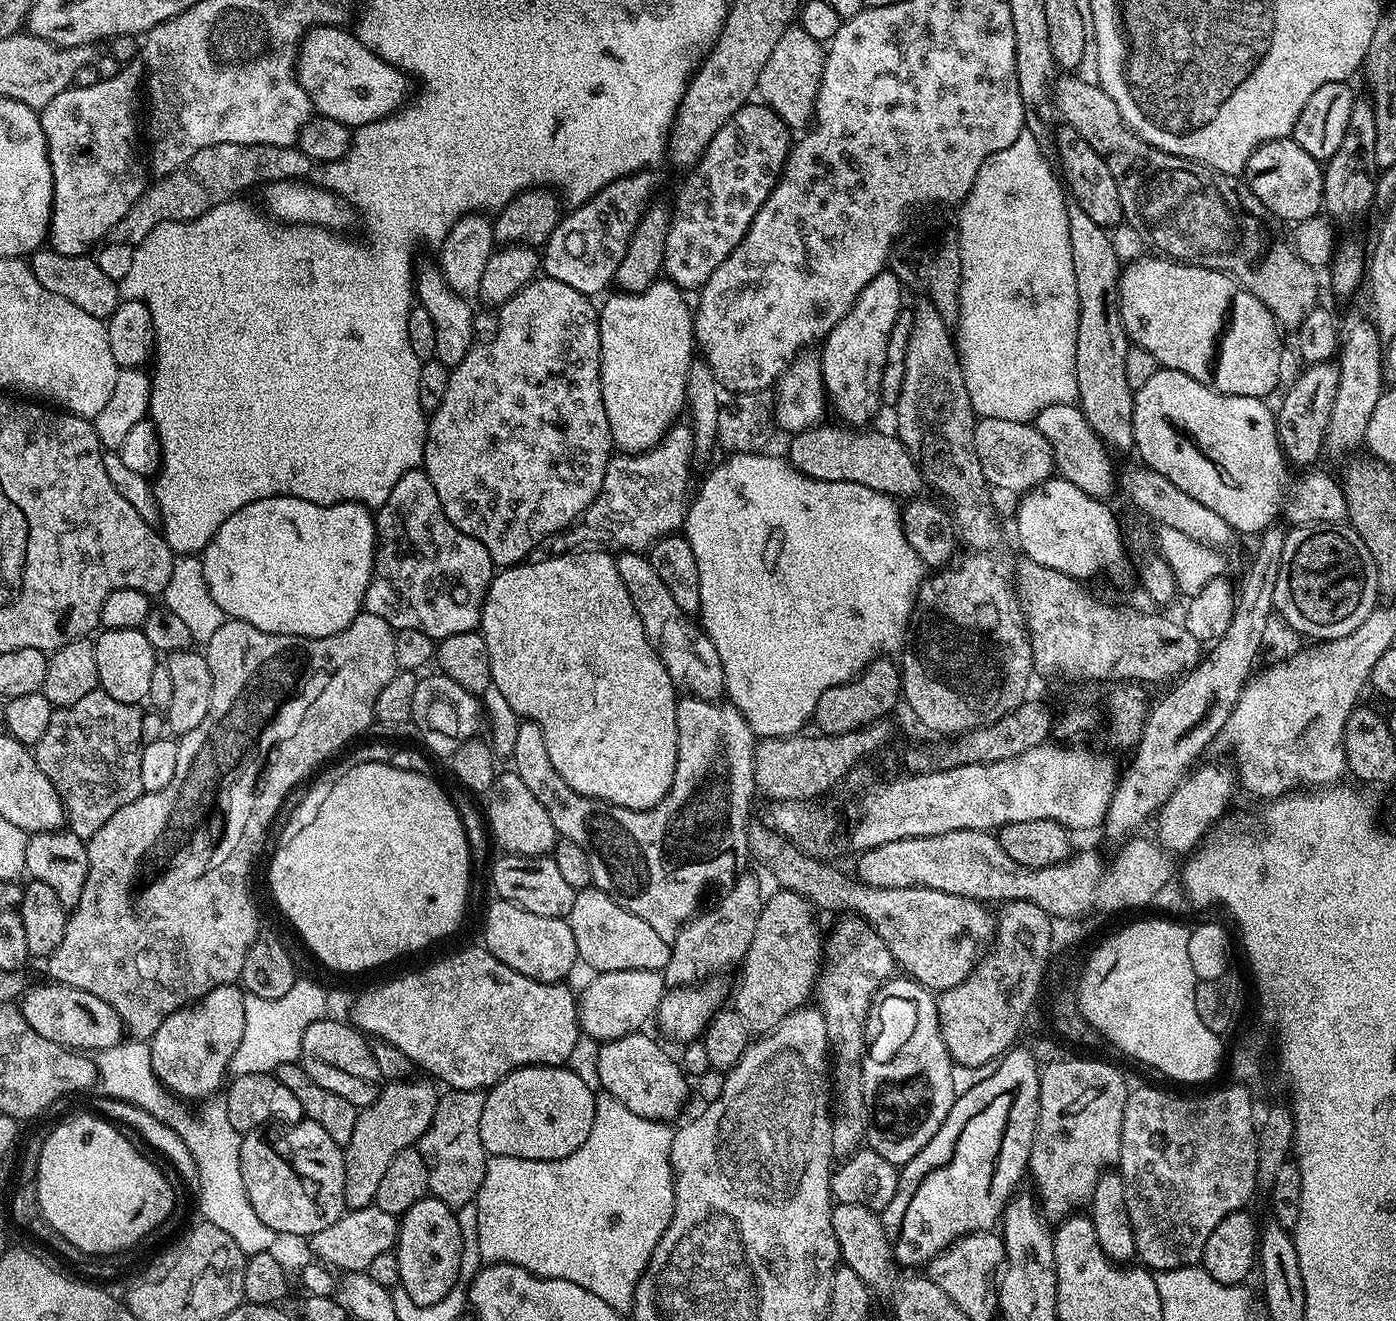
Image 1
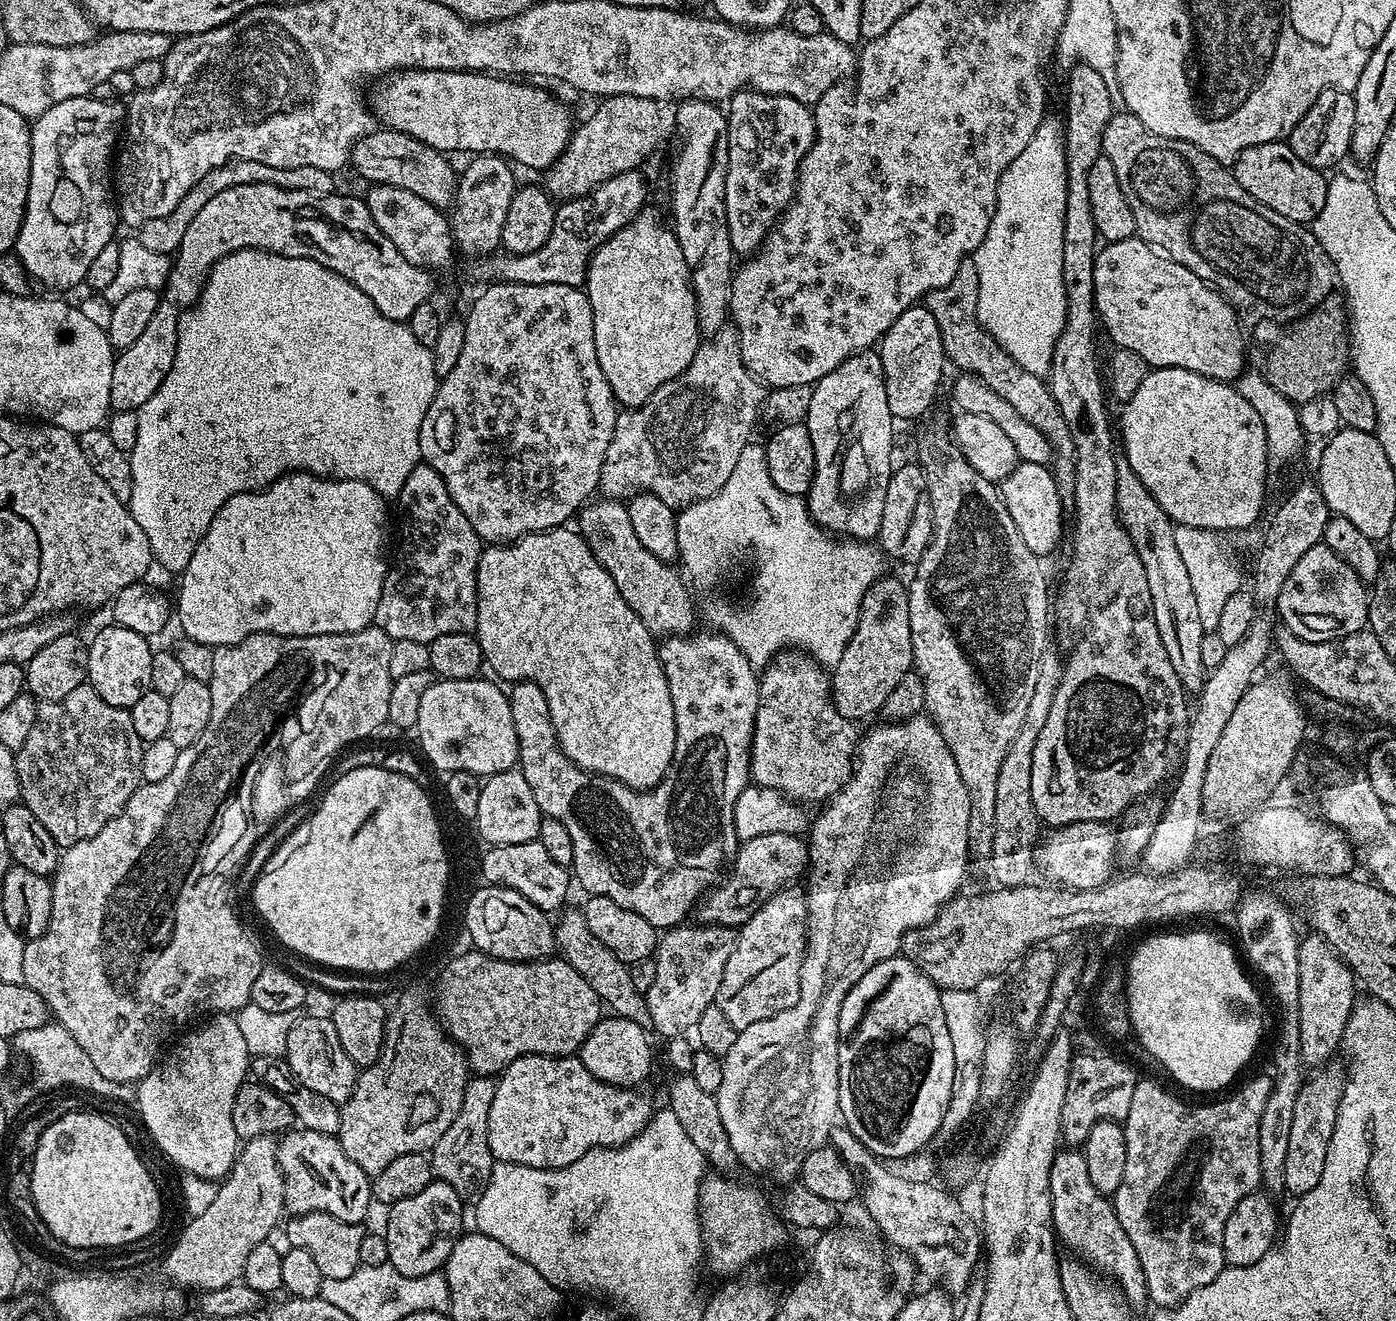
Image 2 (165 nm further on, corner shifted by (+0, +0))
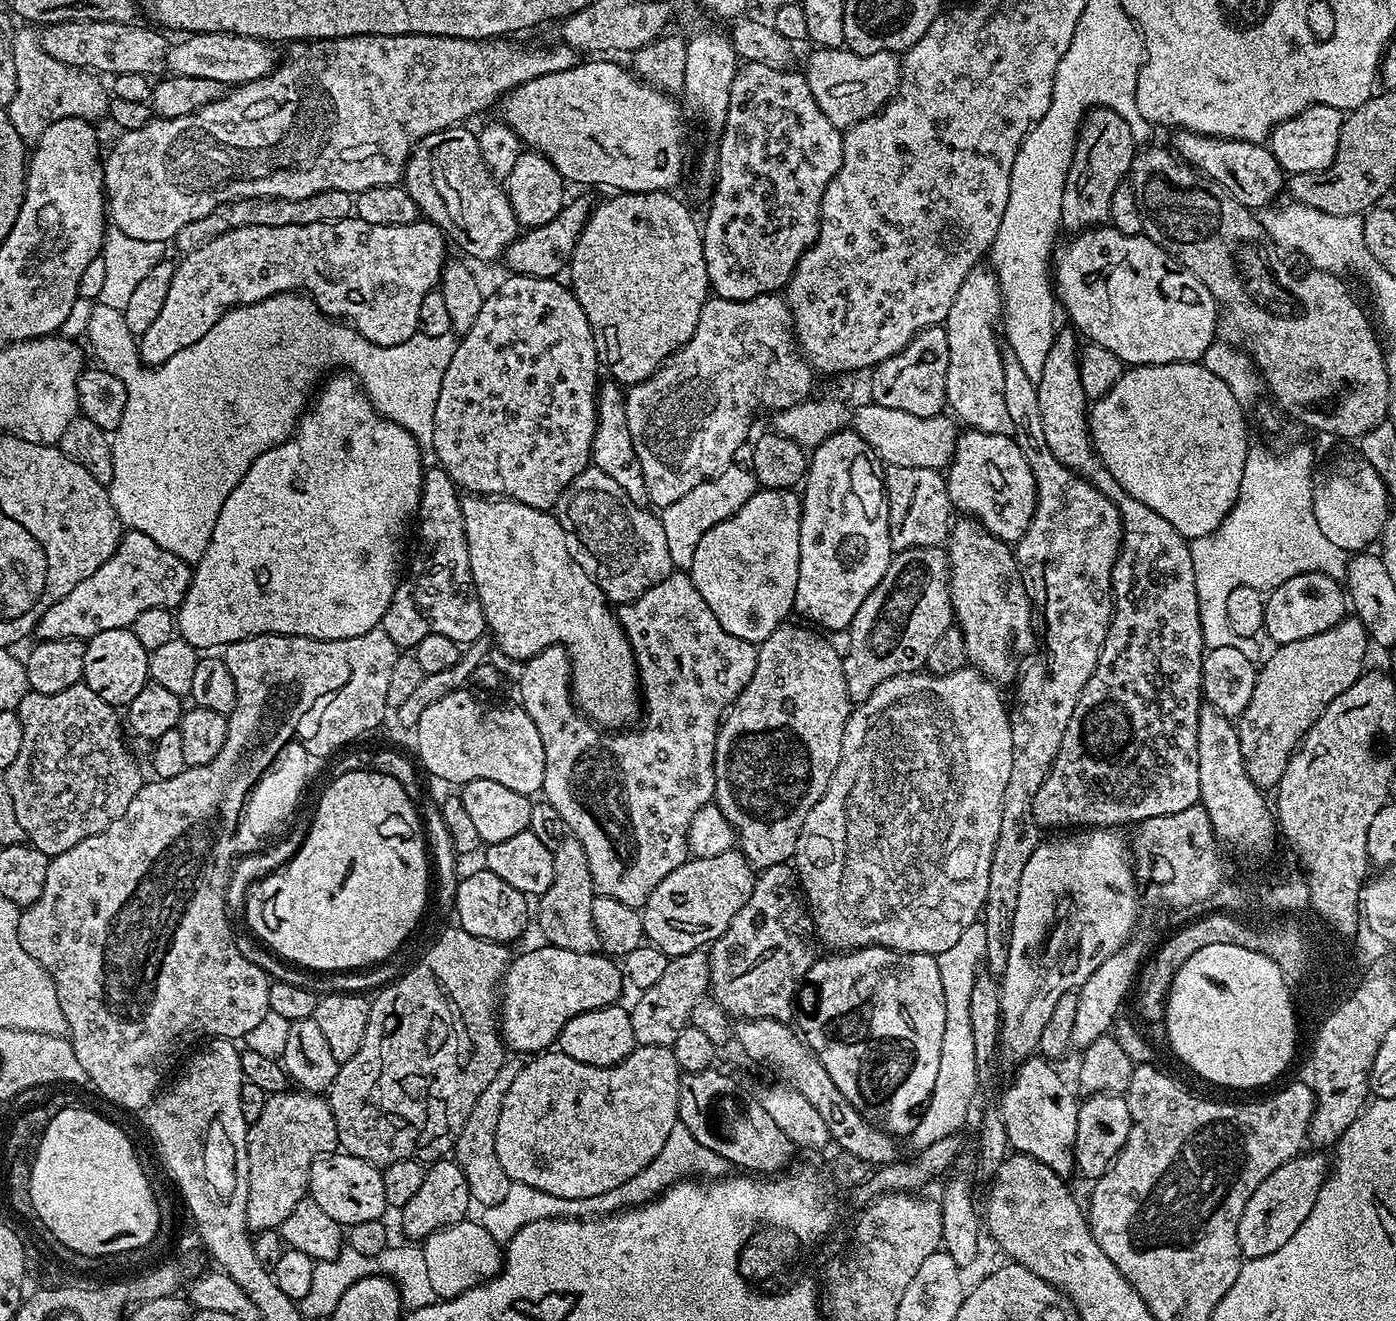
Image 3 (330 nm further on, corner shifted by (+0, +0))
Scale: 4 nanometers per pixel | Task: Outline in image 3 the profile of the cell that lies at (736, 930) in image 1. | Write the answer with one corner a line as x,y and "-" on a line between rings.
703,951
671,957
662,978
656,985
643,989
636,1005
631,1005
630,1015
637,1045
672,1046
682,1030
690,1024
694,1006
698,1006
703,996
709,995
711,982
710,959

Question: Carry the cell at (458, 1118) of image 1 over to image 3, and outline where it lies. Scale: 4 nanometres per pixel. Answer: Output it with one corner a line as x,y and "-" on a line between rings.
512,1054
505,1059
490,1086
486,1086
478,1102
474,1102
474,1110
470,1110
470,1118
466,1118
466,1126
462,1126
462,1134
456,1140
454,1159
466,1174
473,1201
480,1206
502,1202
502,1198
506,1198
506,1190
510,1190
514,1183
506,1174
506,1170
502,1170
502,1162
498,1162
495,1138
498,1134
498,1116
502,1114
502,1104
506,1102
506,1092
513,1085
514,1078
518,1078
521,1067
522,1060
519,1055

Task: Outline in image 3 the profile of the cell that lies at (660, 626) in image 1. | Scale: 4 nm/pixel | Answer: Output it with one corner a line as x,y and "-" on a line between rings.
589,466
582,474
578,474
554,505
556,521
566,534
566,546
574,562
578,562
578,566
582,566
582,570
592,576
592,580
604,591
604,597
613,605
629,604
631,600
636,600
643,592
650,590
650,586
662,582
674,570
670,550
666,547
666,530
662,530
659,515
648,510
634,503
622,486
614,482
614,478
595,466

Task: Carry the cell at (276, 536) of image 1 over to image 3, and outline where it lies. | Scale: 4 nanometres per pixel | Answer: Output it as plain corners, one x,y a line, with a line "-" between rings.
351,374
329,375
319,385
310,410
305,411
300,417
295,433
276,447
266,450
258,458
254,458
242,482
238,482
238,486
230,490
230,498
222,502
218,522
214,522
214,534
210,534
210,546
206,546
206,554
192,568
192,581
186,590
184,601
180,603
174,616
179,639
190,642
190,646
197,650
220,650
239,640
251,636
265,636
271,632
279,636
337,640
354,638
377,627
383,621
386,610
394,598
396,585
402,579
402,565
405,563
404,535
408,532
408,523
411,520
413,523
420,510
420,491
424,485
425,471
426,464
421,457
416,439
405,428
377,412
356,377

